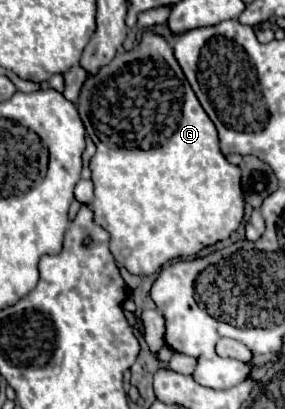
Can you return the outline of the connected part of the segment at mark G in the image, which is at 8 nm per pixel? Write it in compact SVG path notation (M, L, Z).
M143 31L141 41L125 51L117 51L117 57L113 57L113 61L109 65L103 65L97 73L87 75L87 81L81 87L81 93L77 97L77 111L79 117L85 125L85 133L91 137L91 141L95 143L97 151L89 161L89 169L91 169L91 181L93 181L93 201L91 201L91 209L93 209L93 221L97 225L101 225L107 233L109 233L109 249L115 257L115 261L119 265L123 265L129 273L133 275L155 275L165 263L179 259L179 257L189 257L189 255L197 255L201 249L227 239L243 221L243 193L241 193L241 171L239 167L231 165L225 155L219 149L219 137L217 137L217 129L213 125L213 121L207 117L207 113L203 111L201 103L197 101L189 81L185 79L185 75L181 73L181 67L177 65L177 59L173 57L173 47L169 45L169 41L163 35L157 35L155 31Z

